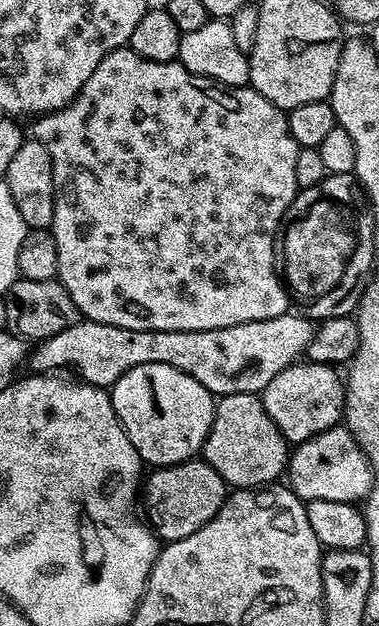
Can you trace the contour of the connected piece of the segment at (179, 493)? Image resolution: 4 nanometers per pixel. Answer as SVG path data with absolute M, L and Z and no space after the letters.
M194 458L166 468L153 468L143 480L145 516L158 541L168 542L195 534L199 526L207 526L223 506L227 495L225 479L203 458Z

